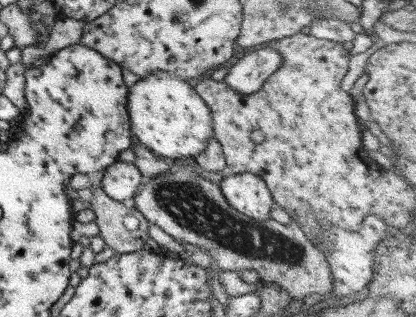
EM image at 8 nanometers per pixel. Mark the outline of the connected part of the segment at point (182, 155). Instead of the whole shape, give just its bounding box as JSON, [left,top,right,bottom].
[126,70,213,161]

